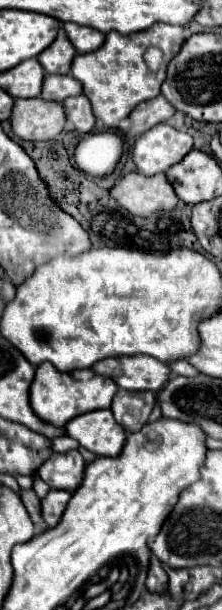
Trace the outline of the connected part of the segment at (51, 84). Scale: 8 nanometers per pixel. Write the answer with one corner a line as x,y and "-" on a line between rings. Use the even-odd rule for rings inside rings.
47,75
43,81
41,97
47,101
65,101
67,97
81,95
81,83
71,75

